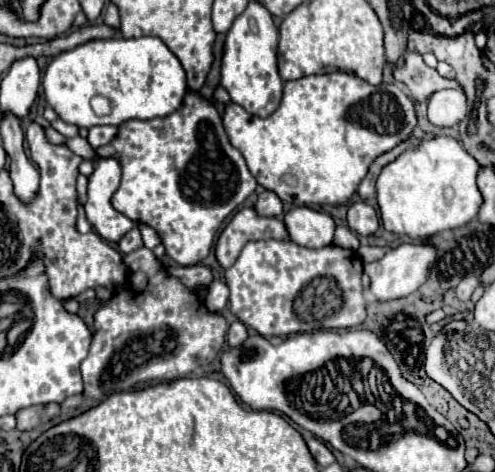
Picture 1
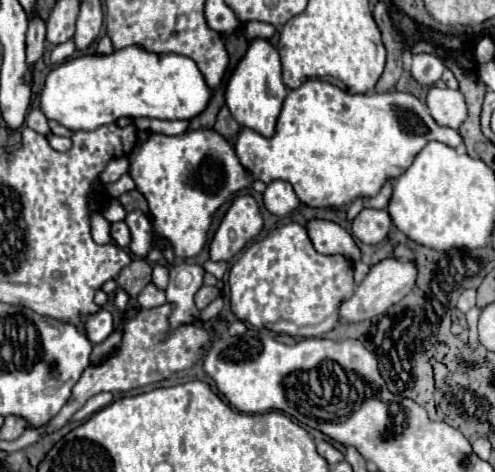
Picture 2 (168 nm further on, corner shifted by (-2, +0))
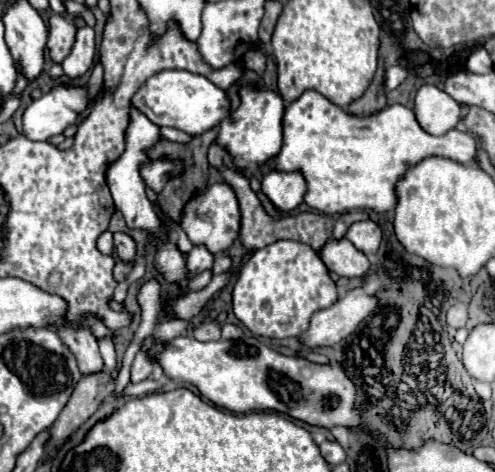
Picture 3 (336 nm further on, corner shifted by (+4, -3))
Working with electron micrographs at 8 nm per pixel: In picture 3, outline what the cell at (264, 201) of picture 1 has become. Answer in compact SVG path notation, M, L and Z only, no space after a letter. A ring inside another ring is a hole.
M268 172L262 178L262 192L280 212L294 210L306 192L306 182L300 172Z

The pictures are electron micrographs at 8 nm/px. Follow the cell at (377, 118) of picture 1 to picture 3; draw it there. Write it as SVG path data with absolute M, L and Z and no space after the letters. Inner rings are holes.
M306 90L284 110L282 150L258 172L302 172L308 192L304 202L324 214L350 210L386 212L396 206L394 182L414 164L428 156L444 156L462 164L474 162L476 136L450 130L442 136L424 132L414 112L392 104L372 116L352 116L316 90Z

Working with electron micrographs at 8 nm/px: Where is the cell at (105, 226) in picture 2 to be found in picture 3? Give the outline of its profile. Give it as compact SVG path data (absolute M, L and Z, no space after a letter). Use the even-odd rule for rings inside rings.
M106 230L106 232L102 232L100 236L98 236L98 250L102 252L102 254L114 254L114 246L112 246L112 232L110 230Z

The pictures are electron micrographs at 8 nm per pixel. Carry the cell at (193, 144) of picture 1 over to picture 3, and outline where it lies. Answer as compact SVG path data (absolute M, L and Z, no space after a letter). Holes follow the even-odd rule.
M158 158L158 160L148 160L148 164L140 166L140 176L154 192L160 192L168 180L178 178L182 174L184 174L184 162L180 158L178 160Z

